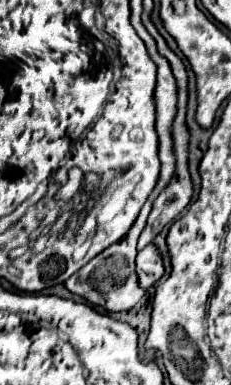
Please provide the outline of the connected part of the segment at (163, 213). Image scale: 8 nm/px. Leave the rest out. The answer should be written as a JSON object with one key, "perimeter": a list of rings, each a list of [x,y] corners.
{"perimeter":[[[185,158],[185,162],[177,164],[173,178],[155,198],[147,224],[139,236],[137,250],[143,250],[147,244],[151,244],[153,238],[187,208],[187,204],[191,202],[191,194],[193,194],[193,186],[191,186],[187,158]]]}

